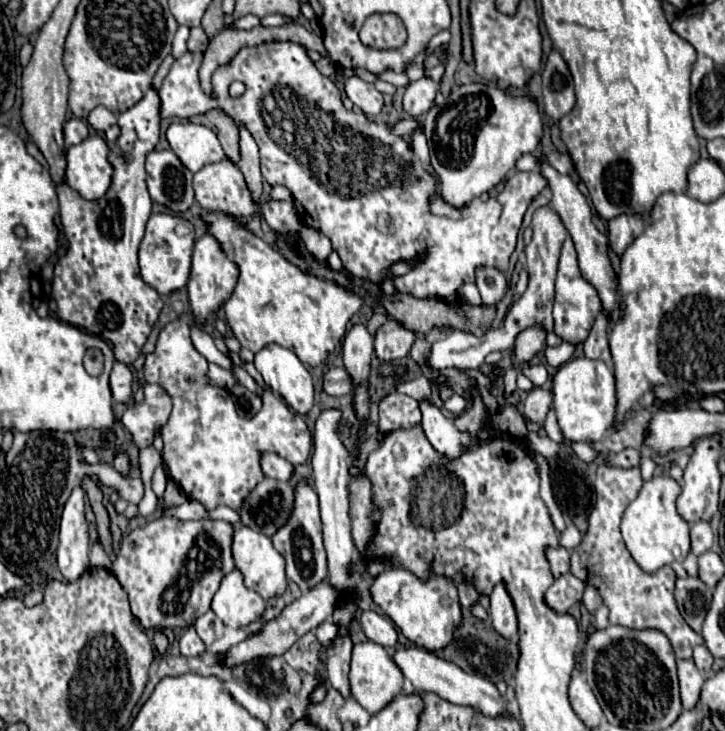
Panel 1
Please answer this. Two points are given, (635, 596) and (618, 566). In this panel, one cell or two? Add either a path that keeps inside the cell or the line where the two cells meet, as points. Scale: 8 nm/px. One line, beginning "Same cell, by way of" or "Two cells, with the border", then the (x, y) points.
Same cell, by way of (633, 596), (625, 573)

